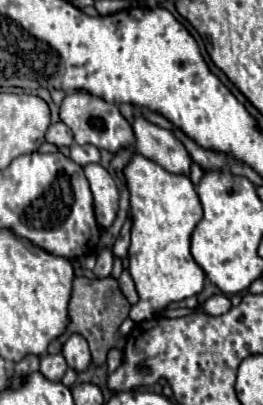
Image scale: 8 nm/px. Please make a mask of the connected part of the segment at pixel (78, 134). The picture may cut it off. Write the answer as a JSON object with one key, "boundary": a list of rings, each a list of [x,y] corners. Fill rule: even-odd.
{"boundary":[[[74,90],[74,92],[66,94],[66,98],[60,104],[60,120],[72,130],[74,140],[78,144],[94,144],[96,148],[108,150],[108,152],[118,152],[120,148],[126,148],[126,146],[134,144],[132,126],[120,114],[118,106],[106,102],[104,98],[82,92],[82,90]]]}

